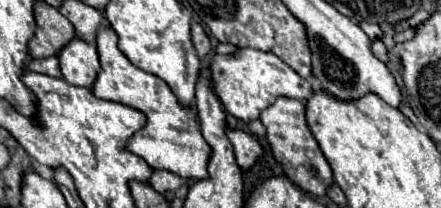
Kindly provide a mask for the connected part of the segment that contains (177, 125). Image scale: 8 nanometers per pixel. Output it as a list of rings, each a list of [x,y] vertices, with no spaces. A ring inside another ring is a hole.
[[[113,29],[97,33],[97,53],[101,61],[101,73],[93,85],[95,97],[135,107],[147,115],[145,127],[131,137],[127,149],[143,157],[153,169],[167,169],[187,179],[203,179],[203,175],[207,175],[207,143],[203,143],[203,135],[199,135],[195,109],[185,109],[175,99],[167,83],[163,83],[163,79],[135,67],[119,51]]]

